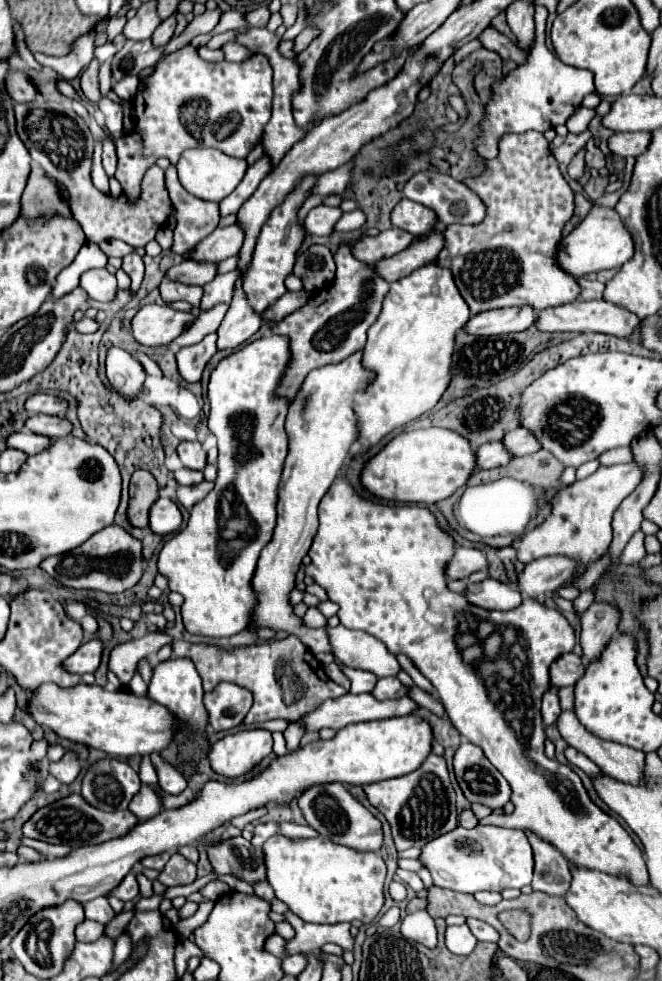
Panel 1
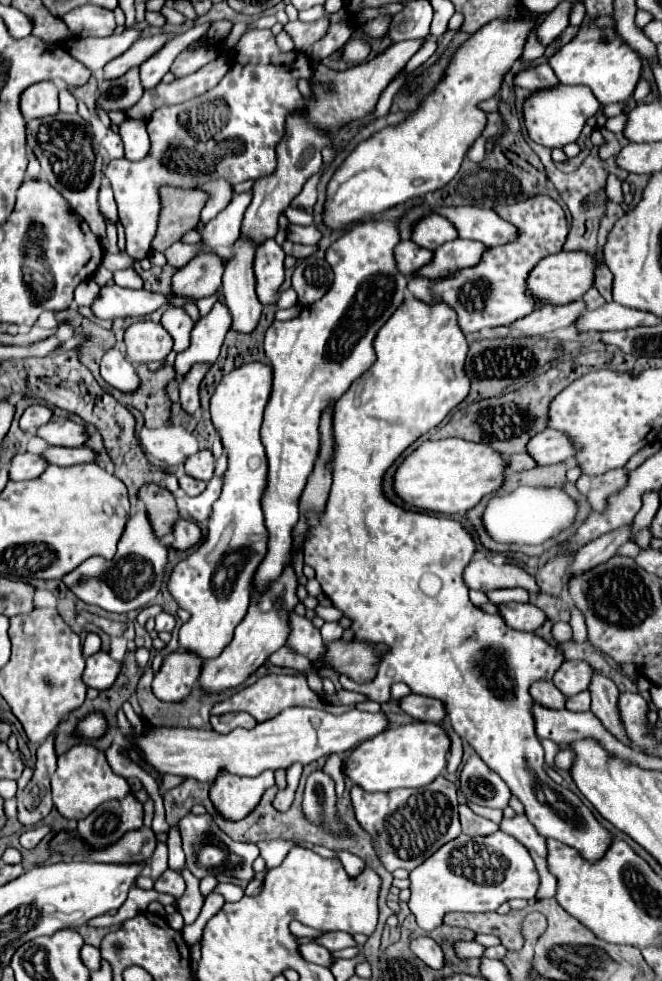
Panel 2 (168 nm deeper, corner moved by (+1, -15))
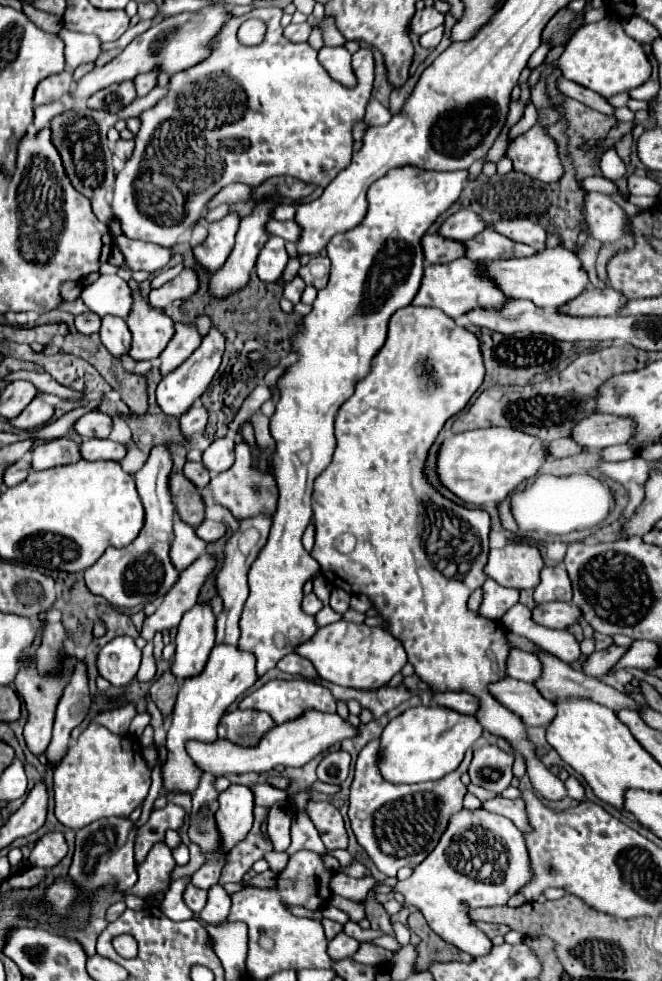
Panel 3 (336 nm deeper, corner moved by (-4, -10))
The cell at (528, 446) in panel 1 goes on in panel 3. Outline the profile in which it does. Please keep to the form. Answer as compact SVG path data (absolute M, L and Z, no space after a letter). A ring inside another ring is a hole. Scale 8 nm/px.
M592 414L570 432L570 438L584 450L602 450L612 444L624 444L632 436L632 422L606 414Z

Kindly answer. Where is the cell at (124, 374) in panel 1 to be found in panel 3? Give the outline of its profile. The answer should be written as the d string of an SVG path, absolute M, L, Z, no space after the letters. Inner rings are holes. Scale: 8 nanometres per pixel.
M106 316L102 318L100 340L112 356L124 356L128 354L128 346L130 346L130 330L122 318Z

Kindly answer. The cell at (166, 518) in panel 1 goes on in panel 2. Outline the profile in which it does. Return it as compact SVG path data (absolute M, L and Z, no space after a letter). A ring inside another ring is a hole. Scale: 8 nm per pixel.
M179 519L179 523L175 523L175 531L173 531L173 547L179 547L181 551L197 545L201 541L203 533L199 529L199 525L195 521L189 519Z

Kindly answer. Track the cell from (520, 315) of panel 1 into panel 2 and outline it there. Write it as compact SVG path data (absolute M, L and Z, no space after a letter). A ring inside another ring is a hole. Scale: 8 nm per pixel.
M581 299L567 303L567 305L547 305L547 307L535 309L531 315L515 321L513 329L517 331L517 335L525 335L525 337L545 335L555 329L573 325L585 311L587 311L587 305Z

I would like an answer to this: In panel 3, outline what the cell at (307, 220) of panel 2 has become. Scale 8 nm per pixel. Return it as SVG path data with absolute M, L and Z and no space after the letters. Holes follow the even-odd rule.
M292 204L278 205L274 212L272 212L272 218L280 221L293 220L296 213L296 207Z

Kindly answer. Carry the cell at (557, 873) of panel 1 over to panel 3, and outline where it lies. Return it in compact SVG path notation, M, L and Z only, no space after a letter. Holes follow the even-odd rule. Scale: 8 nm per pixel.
M494 798L482 804L488 812L500 814L508 820L512 820L516 824L516 828L520 828L520 832L532 832L532 824L528 822L528 814L526 814L526 804L522 798L516 800L506 800L506 798Z

